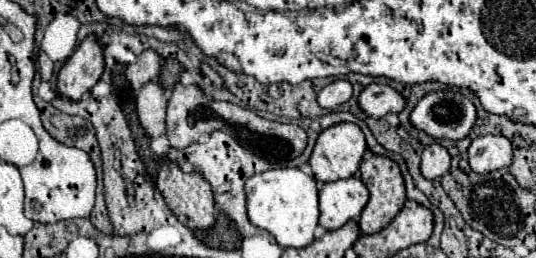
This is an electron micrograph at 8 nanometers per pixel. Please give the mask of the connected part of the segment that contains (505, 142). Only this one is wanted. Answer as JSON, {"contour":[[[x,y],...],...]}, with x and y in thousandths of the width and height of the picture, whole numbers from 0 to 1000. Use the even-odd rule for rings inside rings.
{"contour":[[[907,519],[881,543],[873,574],[877,651],[892,674],[910,674],[955,636],[955,550],[937,519]]]}

